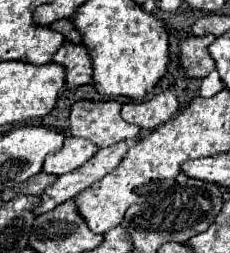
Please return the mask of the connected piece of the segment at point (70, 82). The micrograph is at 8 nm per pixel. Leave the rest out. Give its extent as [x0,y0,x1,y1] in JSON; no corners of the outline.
[53,41,91,87]

